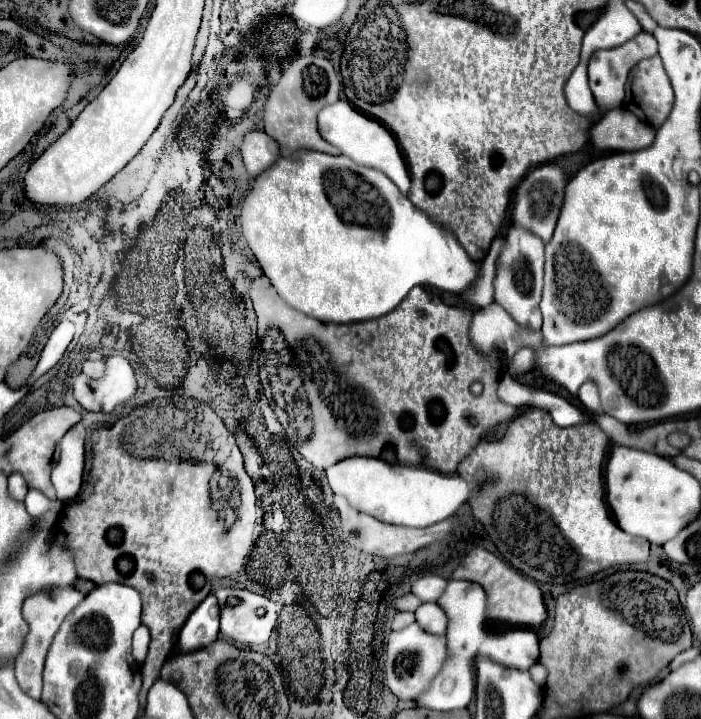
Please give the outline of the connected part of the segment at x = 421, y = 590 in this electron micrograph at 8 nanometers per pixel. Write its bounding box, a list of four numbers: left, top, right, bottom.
[412,574,448,602]

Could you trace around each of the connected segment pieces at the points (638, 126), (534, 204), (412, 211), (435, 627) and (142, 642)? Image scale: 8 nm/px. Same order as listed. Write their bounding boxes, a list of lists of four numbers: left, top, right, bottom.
[[590,108,654,152],[512,164,568,244],[240,152,480,324],[416,604,448,636],[132,625,150,652]]

